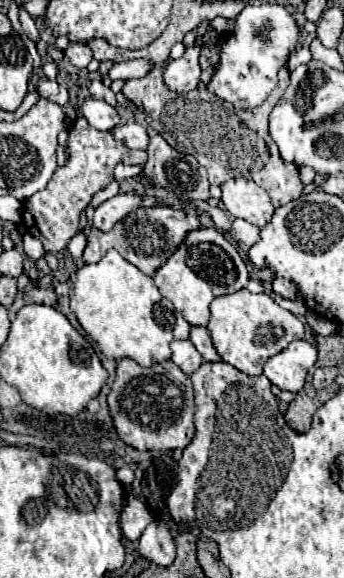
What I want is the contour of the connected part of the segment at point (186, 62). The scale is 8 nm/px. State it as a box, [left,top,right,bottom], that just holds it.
[164,20,212,92]

